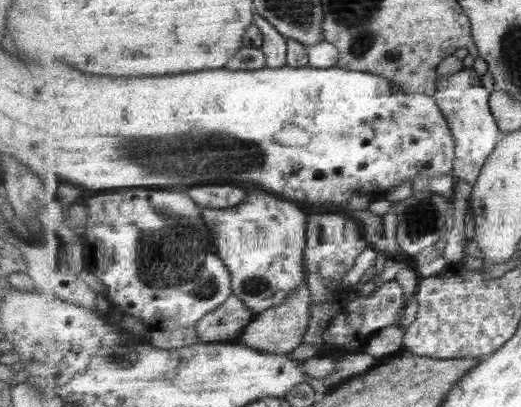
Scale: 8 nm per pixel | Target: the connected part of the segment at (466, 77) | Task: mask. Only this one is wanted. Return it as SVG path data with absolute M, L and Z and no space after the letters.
M472 66L468 69L462 67L457 73L439 77L434 97L440 104L445 119L449 121L457 143L456 165L453 166L452 175L474 187L485 161L504 136L490 106L490 92L482 85L481 75Z

